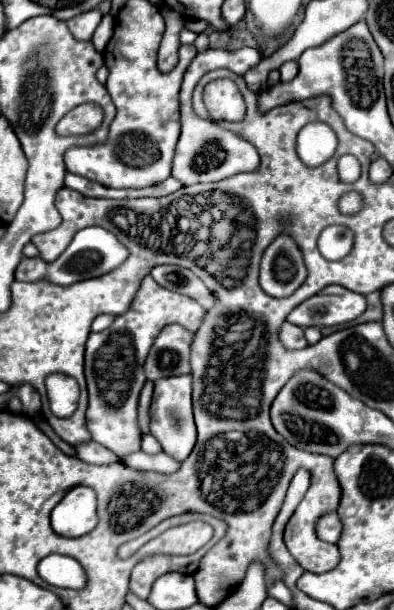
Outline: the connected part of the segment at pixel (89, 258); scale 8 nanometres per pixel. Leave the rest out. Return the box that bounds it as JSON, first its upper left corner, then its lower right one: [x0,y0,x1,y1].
[16,228,128,286]

